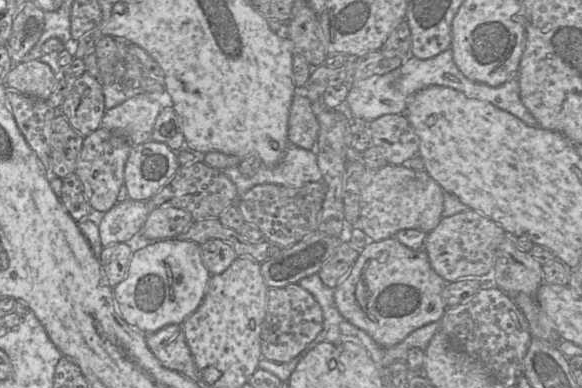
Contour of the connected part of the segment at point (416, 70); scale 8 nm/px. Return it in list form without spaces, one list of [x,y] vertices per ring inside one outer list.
[[[449,47],[430,59],[411,57],[398,68],[382,75],[373,75],[364,80],[349,83],[350,89],[345,101],[353,117],[371,122],[386,114],[402,114],[407,108],[407,99],[414,93],[429,86],[450,87],[464,93],[469,98],[483,100],[516,116],[529,126],[536,126],[537,122],[520,99],[518,74],[513,75],[503,84],[492,87],[468,79],[459,70],[453,60],[453,50]]]

